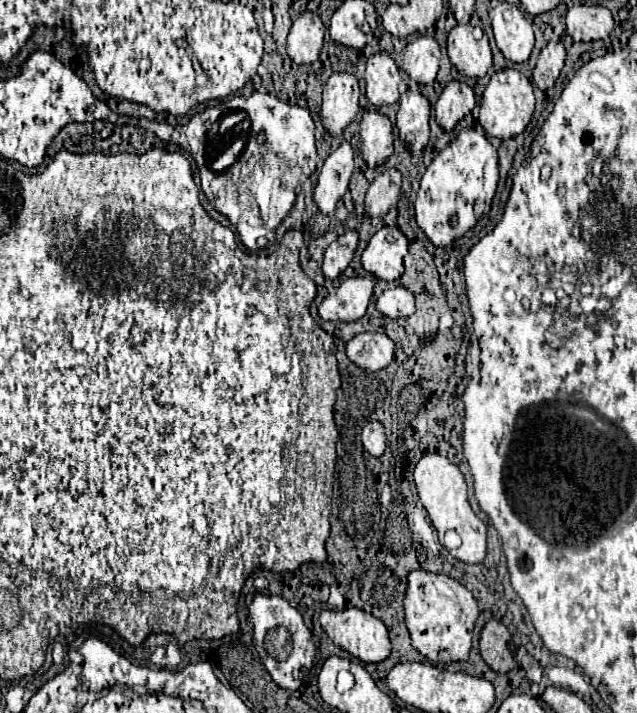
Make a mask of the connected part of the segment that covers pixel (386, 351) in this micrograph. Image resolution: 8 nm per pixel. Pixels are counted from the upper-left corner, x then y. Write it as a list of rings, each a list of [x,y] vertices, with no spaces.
[[[362,332],[346,344],[346,354],[364,370],[382,370],[394,360],[394,342],[386,334]]]

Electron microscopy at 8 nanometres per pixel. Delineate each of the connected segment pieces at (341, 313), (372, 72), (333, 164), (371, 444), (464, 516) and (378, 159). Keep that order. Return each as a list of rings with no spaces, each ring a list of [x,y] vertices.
[[[366,276],[346,278],[334,296],[326,296],[320,304],[318,312],[322,320],[340,320],[340,322],[356,322],[366,314],[368,302],[372,298],[374,280]]]
[[[386,52],[368,58],[364,80],[366,80],[366,98],[374,106],[390,106],[400,100],[398,94],[398,84],[402,80],[400,70]]]
[[[342,142],[338,150],[334,150],[318,176],[318,184],[314,188],[314,202],[322,214],[330,216],[348,190],[348,182],[354,170],[354,150],[348,142]]]
[[[370,422],[362,430],[362,444],[364,450],[376,458],[380,458],[386,450],[386,436],[384,436],[384,426],[380,422]]]
[[[426,454],[416,464],[414,480],[416,480],[418,496],[434,528],[438,530],[440,542],[448,548],[448,552],[466,564],[482,562],[486,558],[486,524],[470,508],[470,502],[466,496],[468,486],[460,468],[440,454]]]
[[[370,108],[362,116],[362,122],[360,122],[362,158],[366,160],[368,168],[376,168],[392,156],[392,152],[394,152],[392,142],[394,142],[392,122],[388,120],[388,116]]]

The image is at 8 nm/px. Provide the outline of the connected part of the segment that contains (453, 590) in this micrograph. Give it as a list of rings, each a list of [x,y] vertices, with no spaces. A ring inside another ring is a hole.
[[[426,570],[410,572],[404,610],[412,646],[422,656],[432,660],[434,664],[468,660],[472,648],[472,630],[480,612],[472,592],[466,586],[444,574],[432,574]]]

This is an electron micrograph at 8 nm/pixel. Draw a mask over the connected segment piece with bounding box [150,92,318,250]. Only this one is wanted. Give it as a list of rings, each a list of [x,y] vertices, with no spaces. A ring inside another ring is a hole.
[[[254,92],[248,98],[234,96],[196,114],[190,124],[170,126],[166,122],[150,122],[150,130],[164,142],[186,148],[192,154],[208,202],[230,220],[242,244],[250,250],[260,250],[274,242],[276,228],[294,206],[302,184],[318,164],[310,112],[284,104],[274,94]],[[212,180],[220,182],[218,190],[210,186]]]

